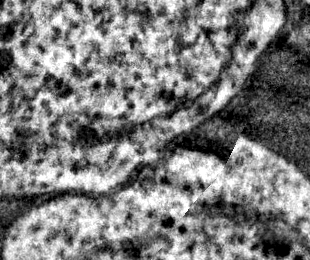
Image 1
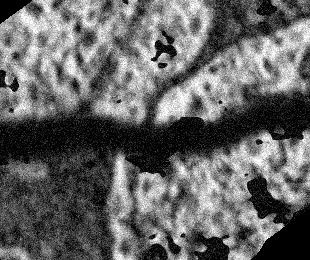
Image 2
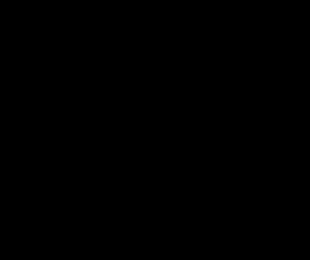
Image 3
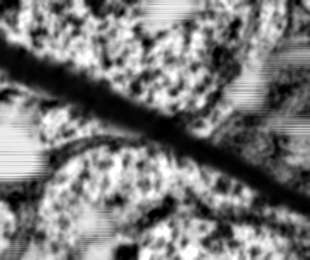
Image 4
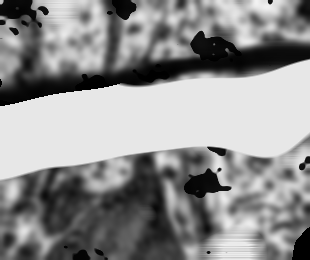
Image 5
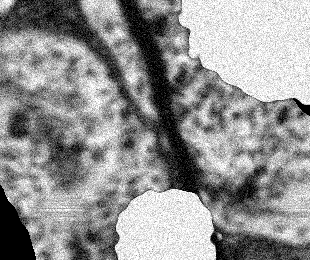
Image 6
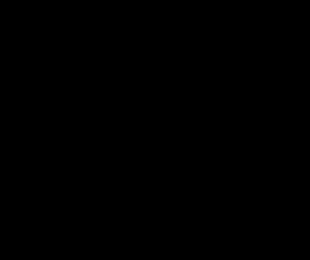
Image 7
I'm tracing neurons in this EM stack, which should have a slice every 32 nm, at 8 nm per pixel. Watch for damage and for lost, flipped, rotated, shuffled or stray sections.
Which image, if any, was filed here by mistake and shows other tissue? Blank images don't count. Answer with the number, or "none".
none

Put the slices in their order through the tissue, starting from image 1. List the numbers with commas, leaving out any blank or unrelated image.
1, 2, 4, 6, 5

